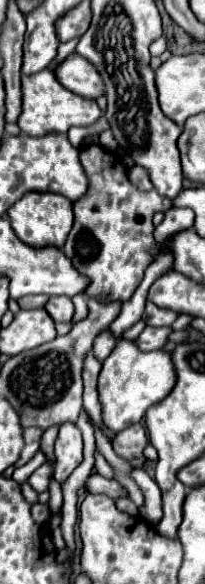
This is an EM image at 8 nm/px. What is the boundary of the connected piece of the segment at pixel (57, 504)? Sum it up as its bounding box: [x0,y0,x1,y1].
[48,479,62,511]

